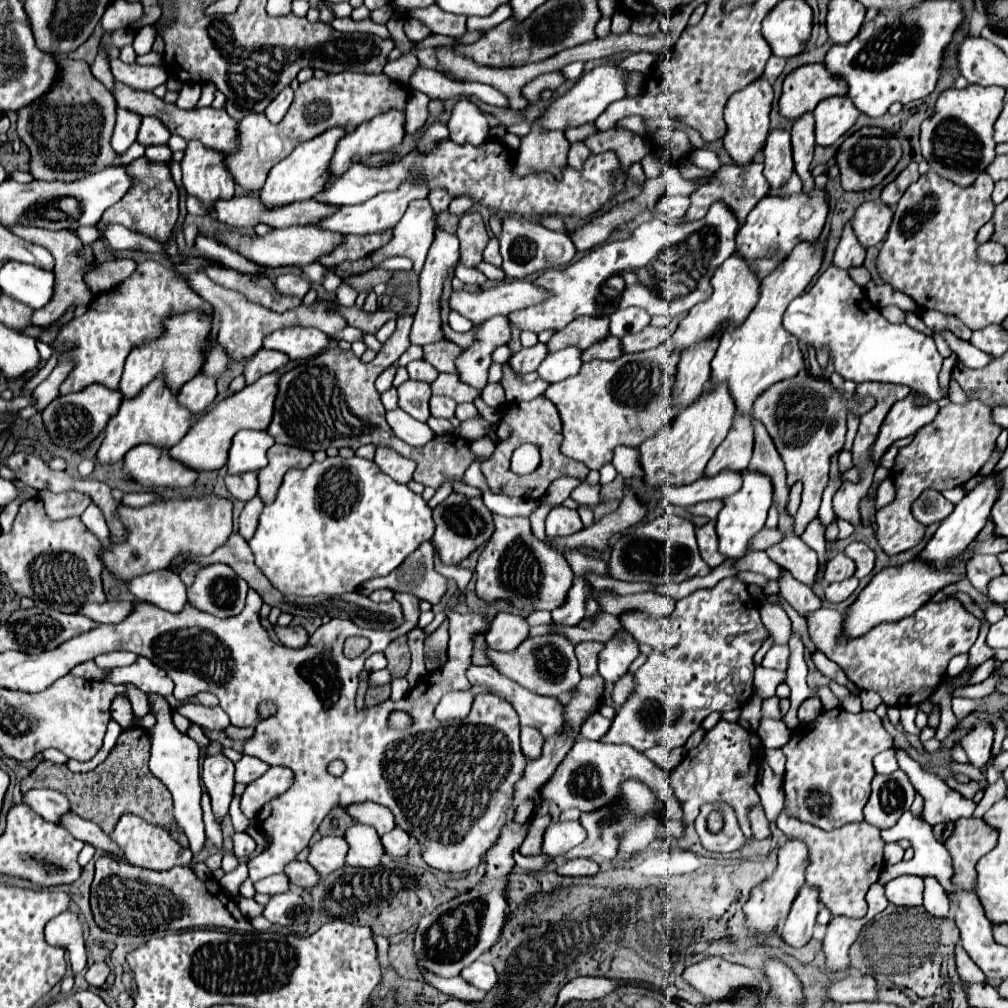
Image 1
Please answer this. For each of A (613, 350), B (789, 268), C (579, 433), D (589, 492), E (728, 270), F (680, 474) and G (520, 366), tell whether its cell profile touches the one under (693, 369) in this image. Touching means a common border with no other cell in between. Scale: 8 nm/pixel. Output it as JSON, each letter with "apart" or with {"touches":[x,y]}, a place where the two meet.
{"A":"apart","B":{"touches":[712,359]},"C":{"touches":[674,380]},"D":"apart","E":{"touches":[700,341]},"F":{"touches":[696,398]},"G":"apart"}

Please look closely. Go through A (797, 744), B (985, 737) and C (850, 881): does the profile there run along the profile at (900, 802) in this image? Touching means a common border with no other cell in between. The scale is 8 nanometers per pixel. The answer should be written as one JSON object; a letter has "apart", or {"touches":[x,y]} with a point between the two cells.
{"A":{"touches":[868,797]},"B":"apart","C":{"touches":[872,824]}}

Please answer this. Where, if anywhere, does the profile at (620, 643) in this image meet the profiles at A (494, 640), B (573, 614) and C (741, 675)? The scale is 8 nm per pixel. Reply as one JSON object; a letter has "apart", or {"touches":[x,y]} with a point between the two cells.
{"A":"apart","B":"apart","C":{"touches":[632,634]}}

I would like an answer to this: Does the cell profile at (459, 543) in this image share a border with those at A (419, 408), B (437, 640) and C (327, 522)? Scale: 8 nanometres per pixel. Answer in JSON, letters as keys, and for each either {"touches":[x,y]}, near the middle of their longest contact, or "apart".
{"A":"apart","B":"apart","C":{"touches":[434,523]}}

